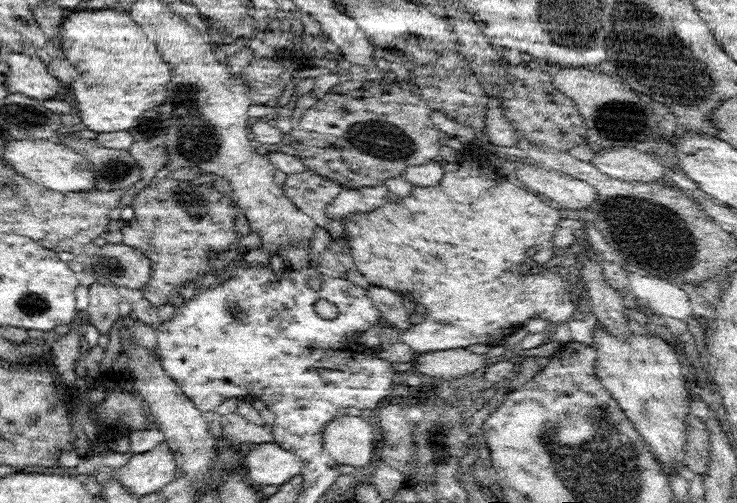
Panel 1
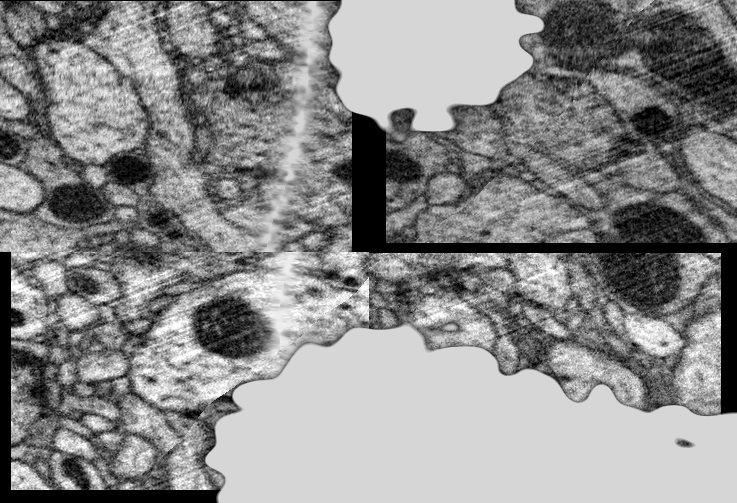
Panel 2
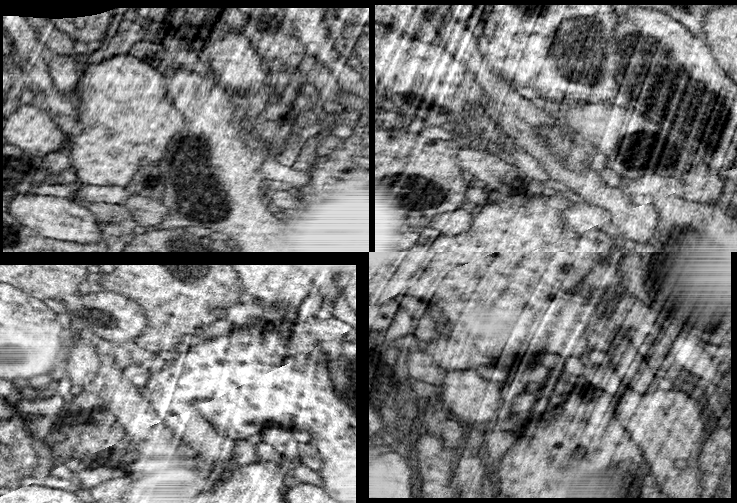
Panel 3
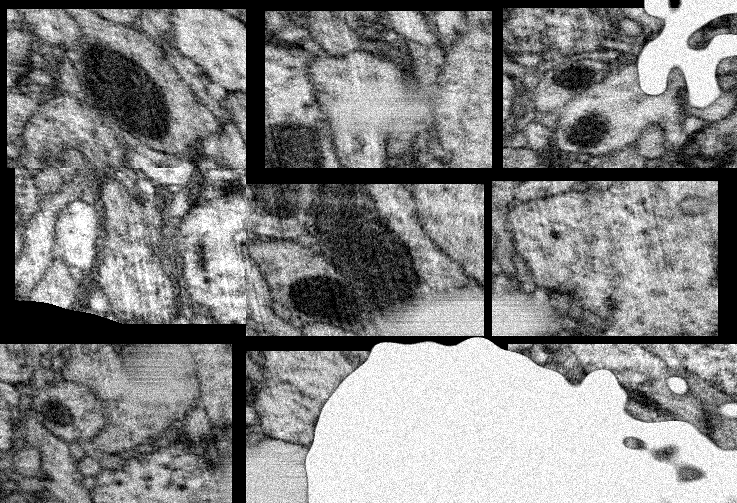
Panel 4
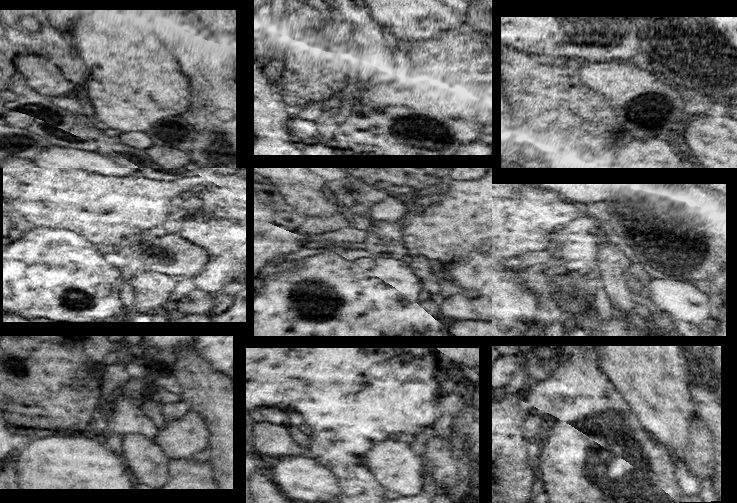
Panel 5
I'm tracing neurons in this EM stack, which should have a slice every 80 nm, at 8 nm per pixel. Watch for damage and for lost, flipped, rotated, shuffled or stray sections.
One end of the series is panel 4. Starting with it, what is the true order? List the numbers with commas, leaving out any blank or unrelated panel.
4, 3, 1, 5, 2

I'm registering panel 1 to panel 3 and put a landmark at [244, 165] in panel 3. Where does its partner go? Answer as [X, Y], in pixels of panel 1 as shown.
[237, 105]

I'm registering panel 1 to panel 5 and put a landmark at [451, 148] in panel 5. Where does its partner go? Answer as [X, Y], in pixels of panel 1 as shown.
[407, 158]

